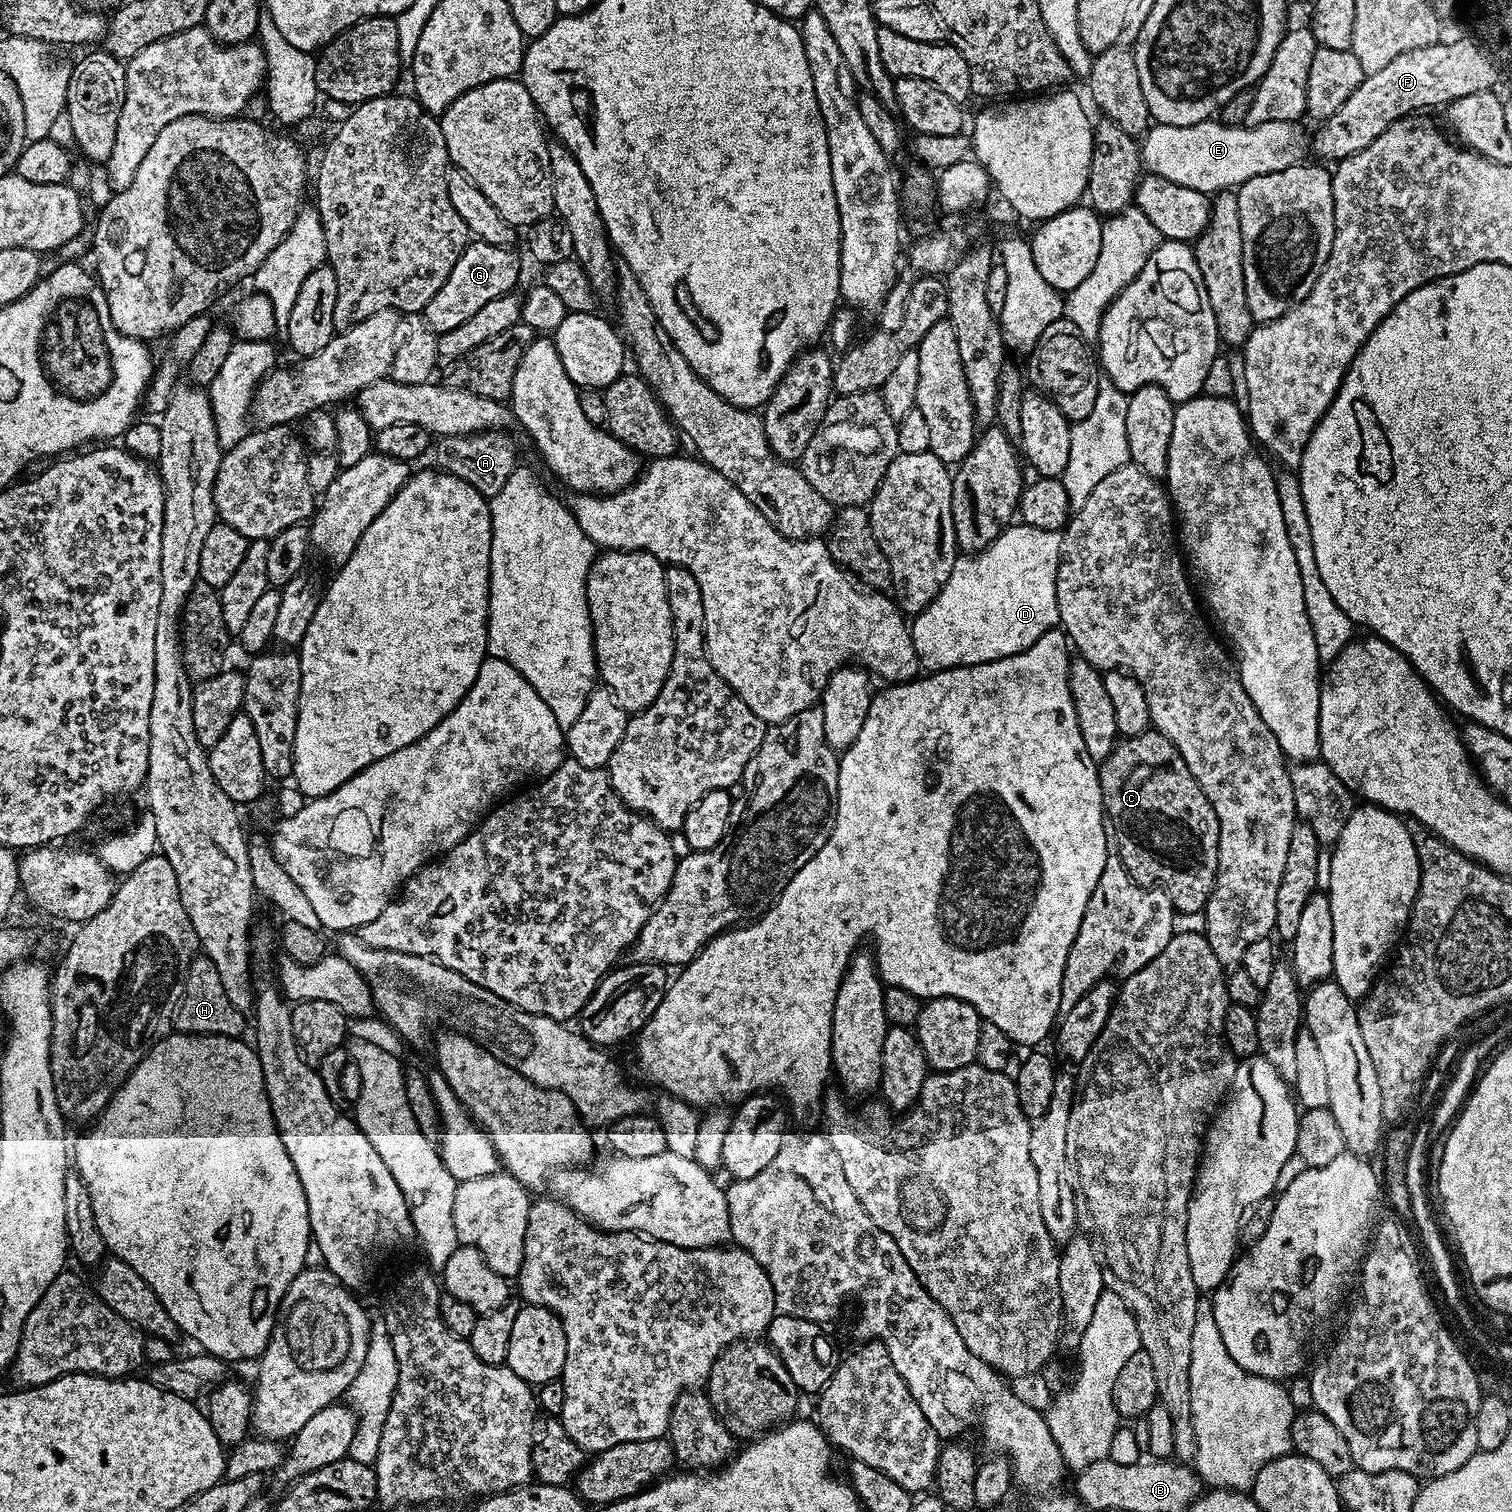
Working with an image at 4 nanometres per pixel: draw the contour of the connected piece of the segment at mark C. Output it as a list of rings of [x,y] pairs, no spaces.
[[[1149,730],[1137,736],[1121,739],[1111,754],[1105,760],[1099,761],[1098,771],[1100,773],[1104,815],[1114,833],[1115,847],[1118,849],[1132,881],[1144,888],[1155,888],[1165,892],[1176,912],[1203,912],[1206,902],[1214,890],[1214,882],[1218,874],[1218,838],[1220,831],[1218,830],[1218,818],[1214,814],[1214,806],[1210,806],[1210,798],[1206,798],[1206,794],[1202,794],[1202,786],[1198,786],[1194,774],[1190,774],[1190,766],[1186,766],[1182,754],[1172,745],[1170,738],[1166,738],[1161,732]]]

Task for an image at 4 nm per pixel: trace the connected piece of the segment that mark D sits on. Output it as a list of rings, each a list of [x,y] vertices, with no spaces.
[[[1009,526],[988,548],[971,556],[961,555],[946,586],[911,621],[910,631],[921,669],[941,672],[947,668],[961,668],[967,664],[985,664],[998,658],[1024,652],[1042,634],[1053,631],[1060,624],[1056,579],[1060,565],[1060,532],[1038,530],[1027,526]]]

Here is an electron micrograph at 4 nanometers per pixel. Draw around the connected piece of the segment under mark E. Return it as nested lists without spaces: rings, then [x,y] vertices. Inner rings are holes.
[[[1216,118],[1203,120],[1190,126],[1153,123],[1139,141],[1140,158],[1143,167],[1153,176],[1161,176],[1170,182],[1178,182],[1178,186],[1190,186],[1190,190],[1217,194],[1235,189],[1255,176],[1286,170],[1292,164],[1301,163],[1305,159],[1304,147],[1310,144],[1310,140],[1309,137],[1308,140],[1304,137],[1300,126],[1295,120],[1283,120],[1240,127],[1221,124]]]

